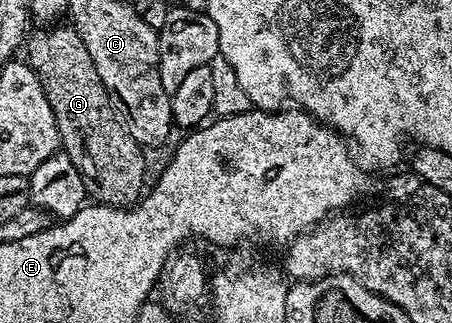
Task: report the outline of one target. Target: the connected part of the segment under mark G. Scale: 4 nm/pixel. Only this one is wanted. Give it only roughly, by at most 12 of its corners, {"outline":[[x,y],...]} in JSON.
{"outline":[[75,28],[27,37],[87,195],[139,203],[145,149],[130,138]]}

